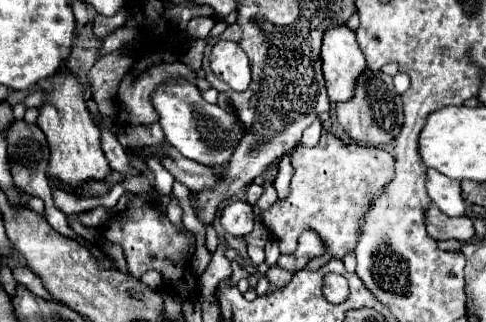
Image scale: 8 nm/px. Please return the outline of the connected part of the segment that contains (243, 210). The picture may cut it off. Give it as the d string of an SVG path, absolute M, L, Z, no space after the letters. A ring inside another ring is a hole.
M230 203L222 211L222 227L230 235L248 235L252 231L252 207L248 203Z

